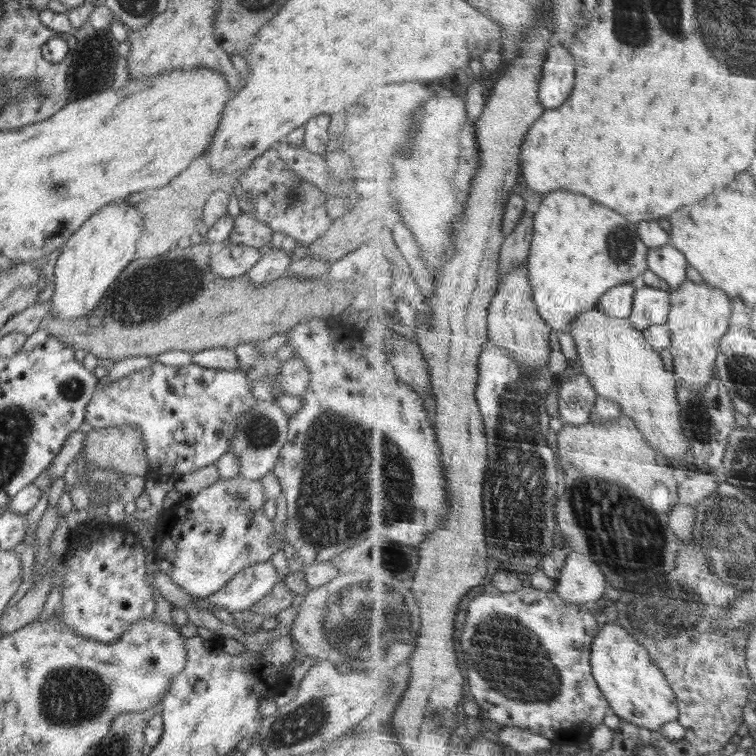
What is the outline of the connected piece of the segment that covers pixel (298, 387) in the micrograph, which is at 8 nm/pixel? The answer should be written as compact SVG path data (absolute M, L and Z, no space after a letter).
M294 356L282 363L276 380L278 380L276 381L276 388L280 388L282 394L300 398L306 393L306 387L310 382L310 372L308 372L306 364Z

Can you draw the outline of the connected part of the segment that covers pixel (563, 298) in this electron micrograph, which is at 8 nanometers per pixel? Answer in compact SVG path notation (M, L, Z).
M572 192L548 194L536 214L535 228L529 260L530 280L533 281L534 300L555 332L562 330L568 333L574 320L597 308L601 304L601 298L612 288L630 282L641 283L642 276L651 269L651 248L642 240L639 224L632 224L626 216L594 202L588 196Z

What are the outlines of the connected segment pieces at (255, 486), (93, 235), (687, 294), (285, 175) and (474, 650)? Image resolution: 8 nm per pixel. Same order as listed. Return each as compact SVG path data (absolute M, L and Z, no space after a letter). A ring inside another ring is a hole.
M236 476L208 486L195 498L181 498L164 510L154 536L158 568L192 598L209 597L242 569L267 562L279 552L275 528L263 512L266 501L260 481Z
M108 204L88 218L65 242L54 266L50 313L60 320L88 316L108 292L110 284L134 260L136 242L144 229L141 213L126 204Z
M691 280L671 294L673 309L668 326L672 330L671 350L674 370L681 383L692 390L704 392L717 378L718 356L721 354L721 342L730 330L733 306L732 298L720 288L713 288L705 281L696 283Z
M275 147L253 160L248 168L242 170L234 182L233 195L238 198L238 204L243 212L252 214L271 228L273 232L282 232L290 238L294 238L298 245L308 247L316 239L320 238L331 225L332 219L326 210L327 194L316 188L312 183L307 183L292 168L286 167L286 163L279 158Z
M492 582L487 583L470 603L461 638L470 675L469 696L478 701L486 720L500 722L502 727L533 730L559 745L583 747L612 711L610 701L593 673L592 648L600 629L600 622L590 612L589 604L570 604L556 590L531 586L504 592Z

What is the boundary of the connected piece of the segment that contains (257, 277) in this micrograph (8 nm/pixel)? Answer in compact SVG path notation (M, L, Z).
M272 248L258 259L258 262L250 268L246 275L248 280L250 280L250 284L256 287L266 285L286 274L291 262L290 252Z

